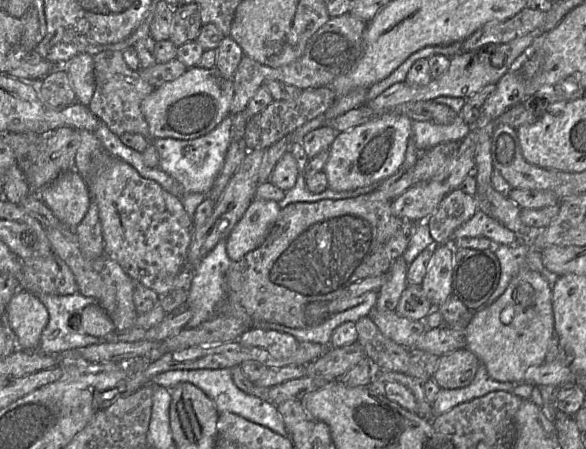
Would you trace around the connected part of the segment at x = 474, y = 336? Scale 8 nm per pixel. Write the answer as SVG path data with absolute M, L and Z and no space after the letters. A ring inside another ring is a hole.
M526 258L525 266L523 266L519 270L519 272L512 278L505 292L488 308L474 312L473 318L466 327L466 348L477 356L480 363L485 365L486 370L492 379L500 382L511 382L519 384L524 382L524 375L528 368L545 363L545 357L548 350L548 346L551 339L554 336L555 332L554 332L554 316L552 308L551 285L548 283L547 279L544 276L542 276L542 274L540 274L535 270L532 270L527 265L527 258Z

